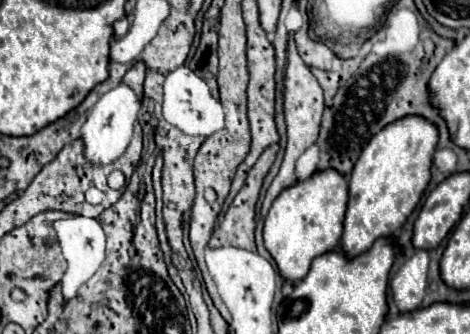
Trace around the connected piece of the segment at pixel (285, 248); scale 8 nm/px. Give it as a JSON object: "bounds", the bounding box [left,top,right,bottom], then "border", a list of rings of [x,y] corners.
{"bounds":[264,170,348,284],"border":[[[322,170],[322,174],[314,172],[310,178],[298,180],[294,186],[282,190],[264,222],[264,246],[276,260],[282,278],[292,280],[294,284],[300,282],[316,256],[338,248],[346,208],[348,180],[344,174],[338,174],[338,170]]]}

